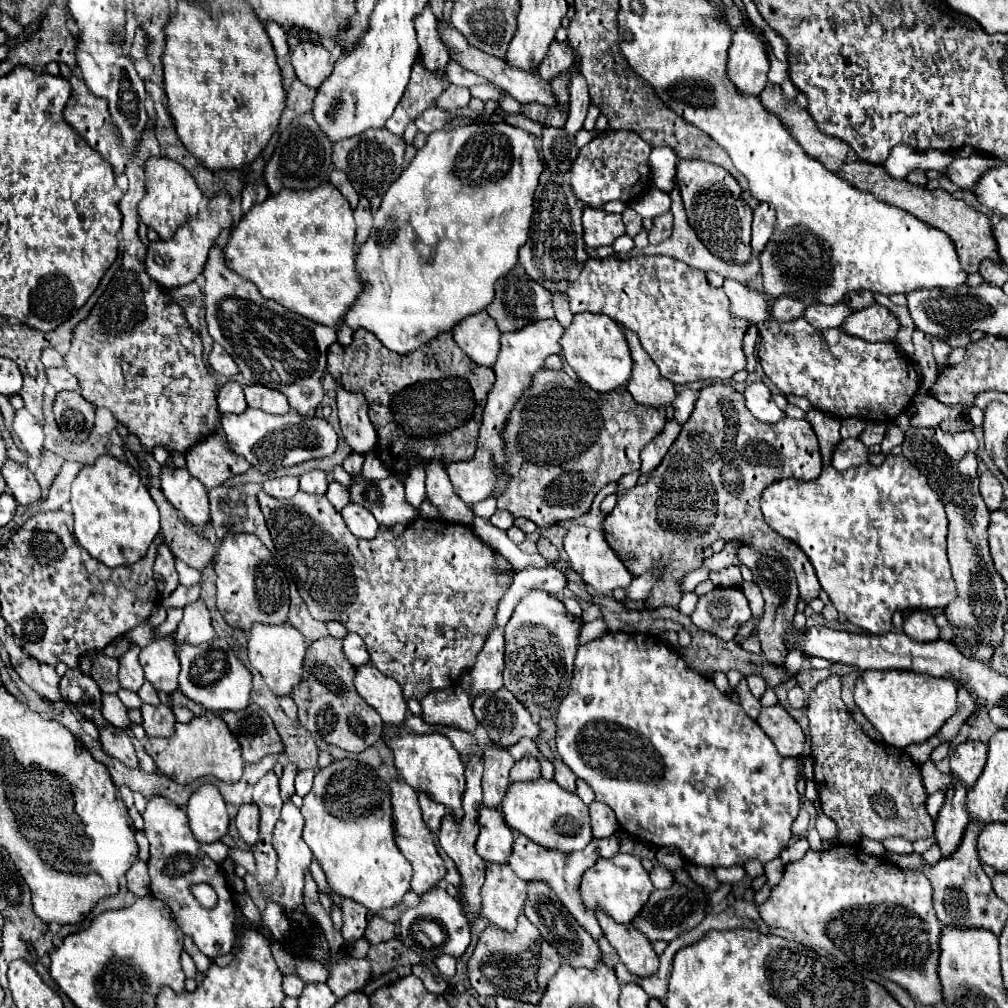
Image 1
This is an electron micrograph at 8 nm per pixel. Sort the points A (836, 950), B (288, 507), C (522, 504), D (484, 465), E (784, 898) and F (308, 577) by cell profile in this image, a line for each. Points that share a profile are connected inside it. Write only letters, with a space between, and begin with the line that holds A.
A E
B F
C
D

